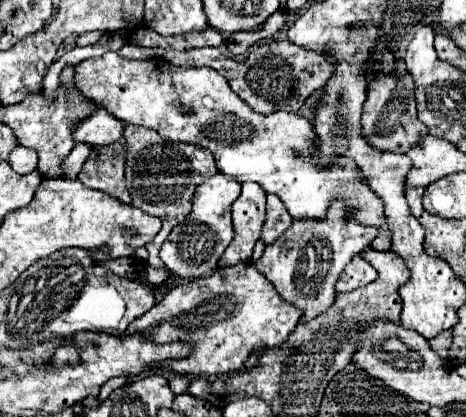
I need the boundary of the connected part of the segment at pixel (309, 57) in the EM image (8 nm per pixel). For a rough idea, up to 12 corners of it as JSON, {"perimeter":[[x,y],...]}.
{"perimeter":[[288,40],[244,56],[166,50],[174,66],[210,66],[260,114],[298,112],[336,60]]}

